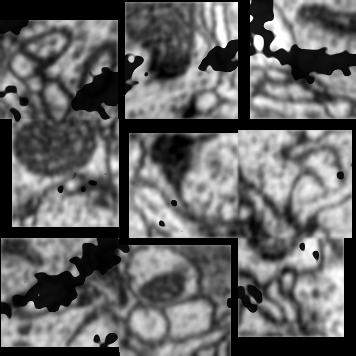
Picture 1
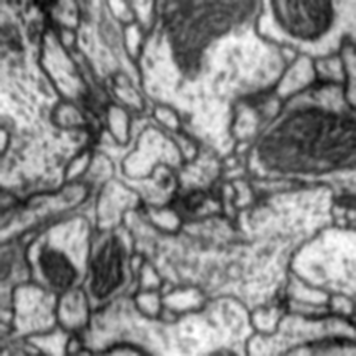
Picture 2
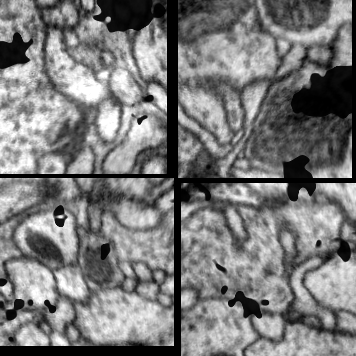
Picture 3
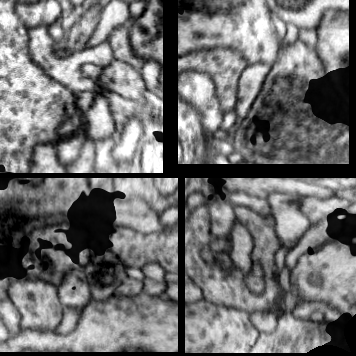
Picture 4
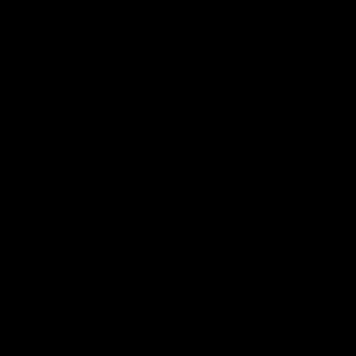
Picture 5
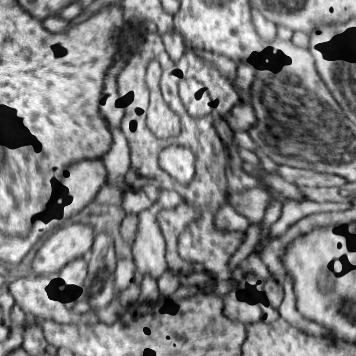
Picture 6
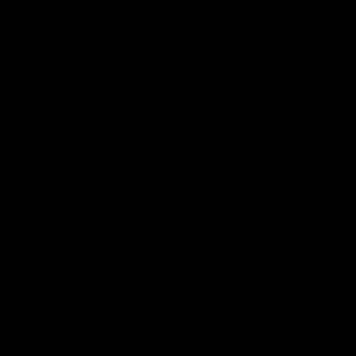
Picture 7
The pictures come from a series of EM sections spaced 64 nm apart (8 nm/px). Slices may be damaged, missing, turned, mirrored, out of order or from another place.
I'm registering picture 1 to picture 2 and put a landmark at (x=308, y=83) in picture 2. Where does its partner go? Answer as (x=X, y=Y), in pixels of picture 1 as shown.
(x=277, y=302)

